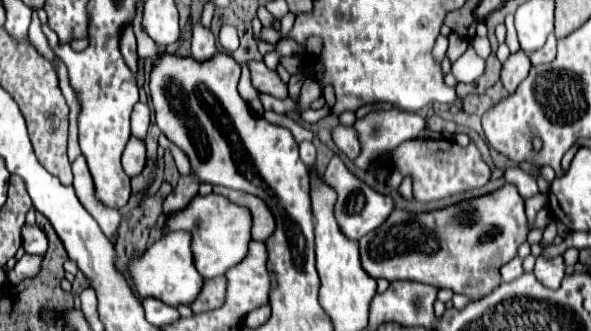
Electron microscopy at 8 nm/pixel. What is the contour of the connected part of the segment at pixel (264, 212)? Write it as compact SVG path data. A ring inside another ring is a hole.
M213 187L213 193L219 193L219 195L231 199L233 203L239 203L251 211L251 237L253 239L265 241L273 233L275 221L271 217L271 211L259 197L241 193L241 191L233 191L233 189L225 189L225 187Z

